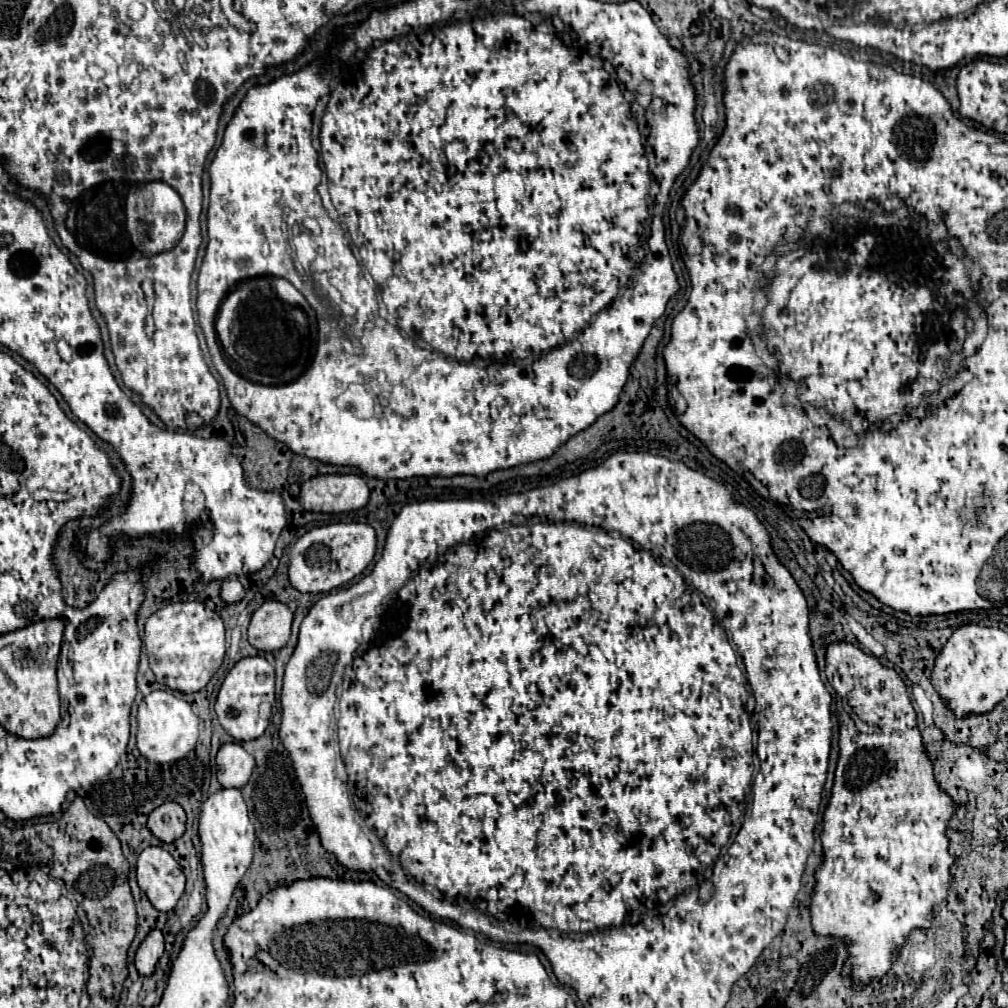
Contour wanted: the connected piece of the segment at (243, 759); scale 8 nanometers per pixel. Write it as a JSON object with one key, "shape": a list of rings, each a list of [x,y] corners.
{"shape":[[[225,743],[217,753],[217,779],[223,787],[243,787],[253,767],[255,759],[239,743]]]}

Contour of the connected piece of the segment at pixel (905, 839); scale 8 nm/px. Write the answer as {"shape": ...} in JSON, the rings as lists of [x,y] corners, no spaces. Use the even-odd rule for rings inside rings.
{"shape":[[[831,643],[827,647],[827,655],[825,655],[825,675],[827,675],[829,685],[837,693],[835,701],[837,701],[837,709],[839,709],[839,721],[841,721],[841,725],[839,725],[839,761],[837,761],[837,771],[835,771],[833,795],[831,795],[827,811],[825,811],[825,823],[823,823],[823,833],[821,833],[821,843],[823,843],[825,855],[823,855],[823,865],[815,873],[817,885],[815,885],[813,901],[811,901],[811,921],[813,921],[813,929],[817,935],[839,935],[839,937],[845,937],[851,941],[849,965],[845,967],[845,973],[849,973],[853,979],[859,979],[859,983],[863,985],[863,983],[871,981],[873,977],[881,977],[889,971],[893,951],[903,945],[903,941],[907,939],[907,935],[915,927],[929,927],[933,905],[939,905],[945,899],[947,885],[951,883],[949,867],[953,865],[953,857],[947,851],[949,841],[945,837],[945,825],[947,825],[949,817],[955,813],[955,803],[951,801],[949,795],[939,791],[939,787],[935,783],[933,767],[929,765],[929,759],[923,751],[921,733],[917,729],[915,709],[909,701],[907,687],[893,669],[883,667],[877,657],[863,653],[859,647],[855,647],[851,643]]]}

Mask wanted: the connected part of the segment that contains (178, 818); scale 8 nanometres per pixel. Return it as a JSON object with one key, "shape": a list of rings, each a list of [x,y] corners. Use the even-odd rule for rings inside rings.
{"shape":[[[163,803],[149,813],[149,831],[163,843],[171,843],[185,833],[185,811],[179,803]]]}

